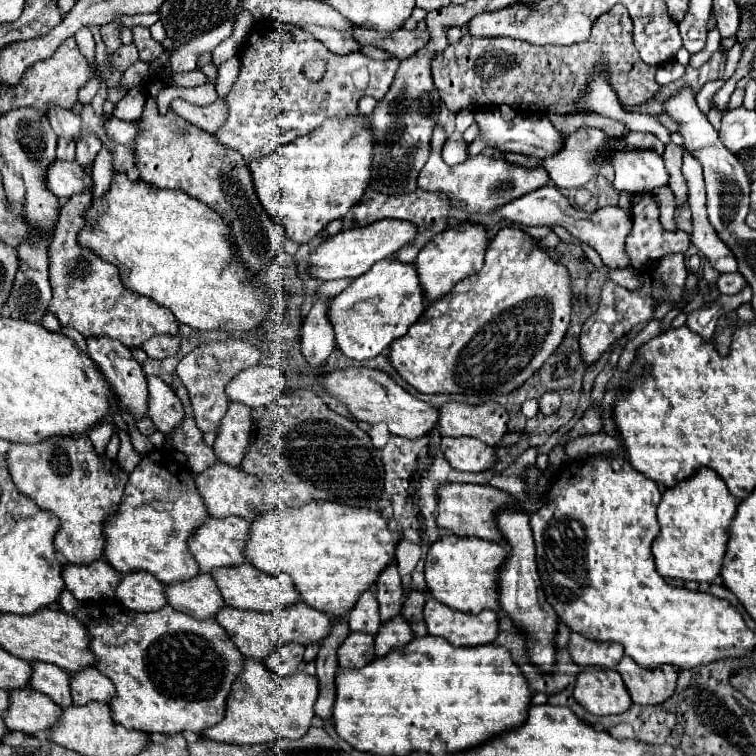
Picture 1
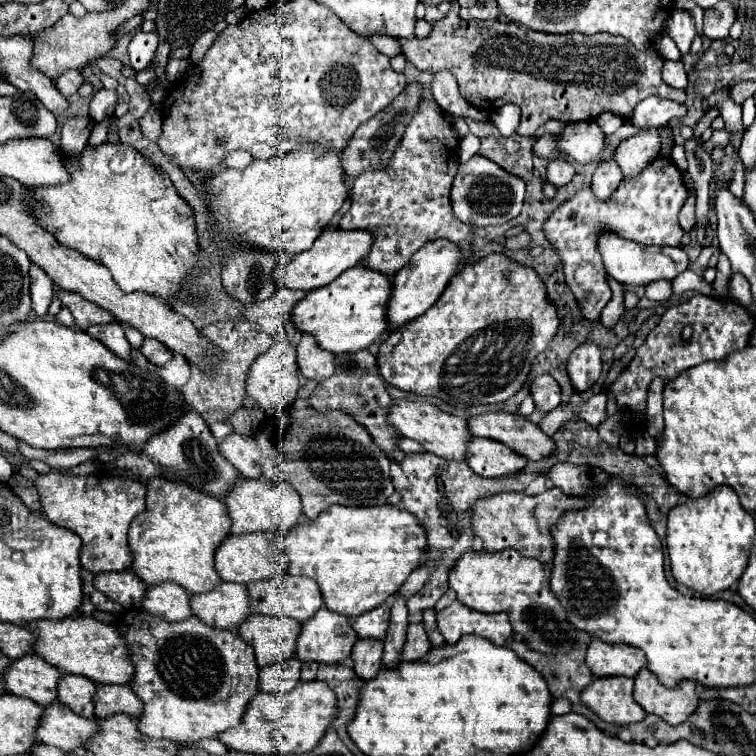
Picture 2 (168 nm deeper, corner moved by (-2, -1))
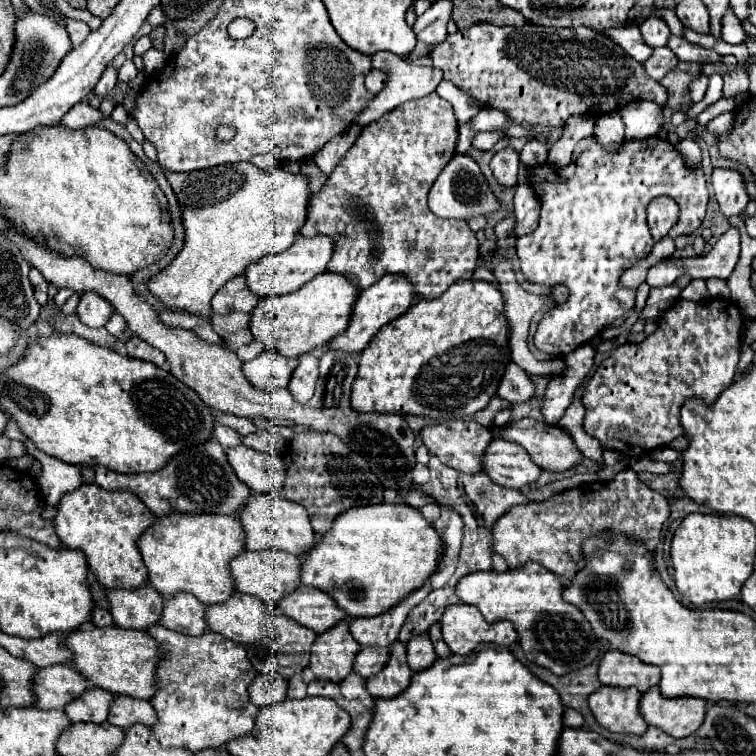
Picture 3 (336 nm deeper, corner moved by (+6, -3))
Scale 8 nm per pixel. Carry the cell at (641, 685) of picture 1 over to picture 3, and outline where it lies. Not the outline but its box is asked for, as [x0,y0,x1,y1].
[640,689,704,737]

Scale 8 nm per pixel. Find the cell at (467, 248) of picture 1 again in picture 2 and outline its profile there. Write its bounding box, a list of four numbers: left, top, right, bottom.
[388,239,462,331]

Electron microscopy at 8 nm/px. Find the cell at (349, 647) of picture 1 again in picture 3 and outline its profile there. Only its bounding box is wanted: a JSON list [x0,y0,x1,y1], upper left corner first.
[354,647,388,679]

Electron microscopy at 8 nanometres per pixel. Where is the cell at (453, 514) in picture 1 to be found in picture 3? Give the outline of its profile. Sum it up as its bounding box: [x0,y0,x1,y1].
[492,469,670,581]

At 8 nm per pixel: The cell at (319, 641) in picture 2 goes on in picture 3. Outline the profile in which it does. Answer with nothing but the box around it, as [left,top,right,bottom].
[308,621,360,683]

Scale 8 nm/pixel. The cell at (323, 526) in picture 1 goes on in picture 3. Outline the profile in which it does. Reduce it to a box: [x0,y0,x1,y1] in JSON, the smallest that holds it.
[300,503,442,619]

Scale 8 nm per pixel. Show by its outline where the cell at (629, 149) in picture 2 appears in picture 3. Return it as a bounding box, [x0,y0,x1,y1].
[622,101,662,141]

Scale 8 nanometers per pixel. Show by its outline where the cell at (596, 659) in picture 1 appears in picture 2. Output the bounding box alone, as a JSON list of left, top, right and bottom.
[586,639,646,677]

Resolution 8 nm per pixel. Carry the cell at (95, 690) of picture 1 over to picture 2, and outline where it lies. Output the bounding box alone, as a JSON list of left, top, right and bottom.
[94,685,144,719]

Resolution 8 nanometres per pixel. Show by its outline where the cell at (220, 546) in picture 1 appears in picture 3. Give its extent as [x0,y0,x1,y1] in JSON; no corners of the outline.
[230,549,300,605]

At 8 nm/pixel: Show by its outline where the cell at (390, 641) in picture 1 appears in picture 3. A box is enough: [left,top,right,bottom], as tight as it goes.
[406,633,436,671]

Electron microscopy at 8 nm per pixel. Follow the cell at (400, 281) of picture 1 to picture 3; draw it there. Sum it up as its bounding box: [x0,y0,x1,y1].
[252,273,360,357]

